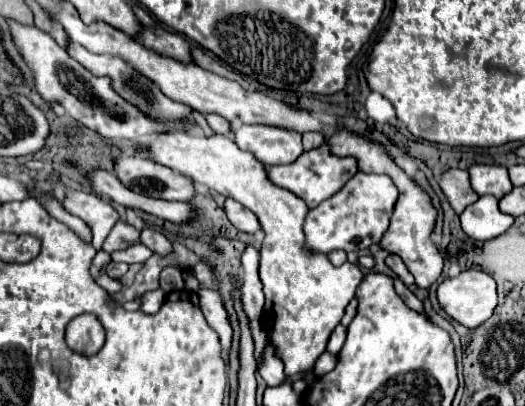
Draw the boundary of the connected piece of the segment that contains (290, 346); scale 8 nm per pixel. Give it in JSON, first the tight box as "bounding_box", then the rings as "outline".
{"bounding_box":[146,132,364,384],"outline":[[[166,132],[158,134],[152,144],[148,144],[146,156],[188,176],[194,184],[204,184],[226,198],[238,200],[258,216],[266,234],[260,250],[260,280],[266,294],[264,320],[268,338],[284,362],[286,376],[302,372],[304,380],[312,384],[312,380],[316,380],[312,374],[314,362],[326,350],[332,330],[340,324],[344,308],[354,298],[356,286],[364,278],[358,264],[346,262],[336,268],[326,260],[326,254],[304,252],[302,224],[308,206],[294,192],[272,184],[266,166],[258,162],[252,152],[240,150],[234,140],[220,134],[206,138],[188,132]]]}

